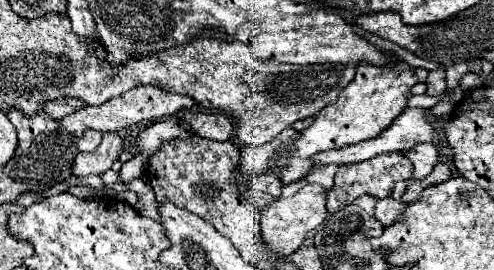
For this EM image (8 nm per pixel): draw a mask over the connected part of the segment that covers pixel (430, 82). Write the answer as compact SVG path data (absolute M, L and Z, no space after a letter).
M432 70L432 72L428 74L426 86L428 86L426 94L430 94L430 96L440 96L440 94L446 90L446 74L444 74L444 70Z

